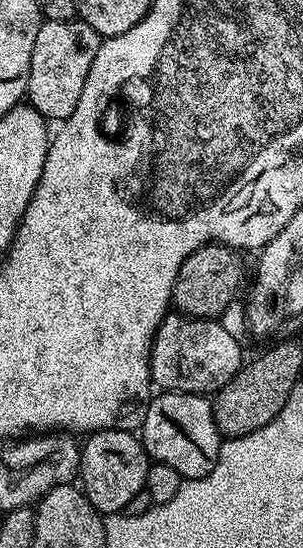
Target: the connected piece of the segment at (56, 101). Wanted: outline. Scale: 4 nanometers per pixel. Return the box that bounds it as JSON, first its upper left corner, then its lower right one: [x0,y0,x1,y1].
[26,18,103,121]

